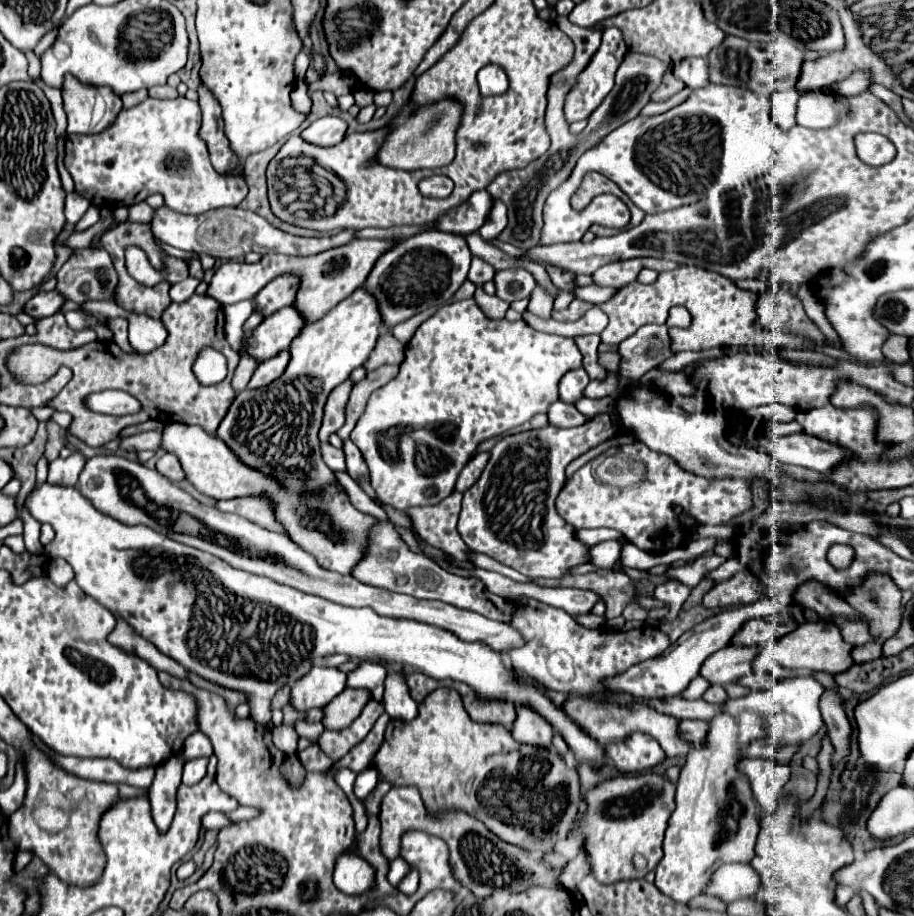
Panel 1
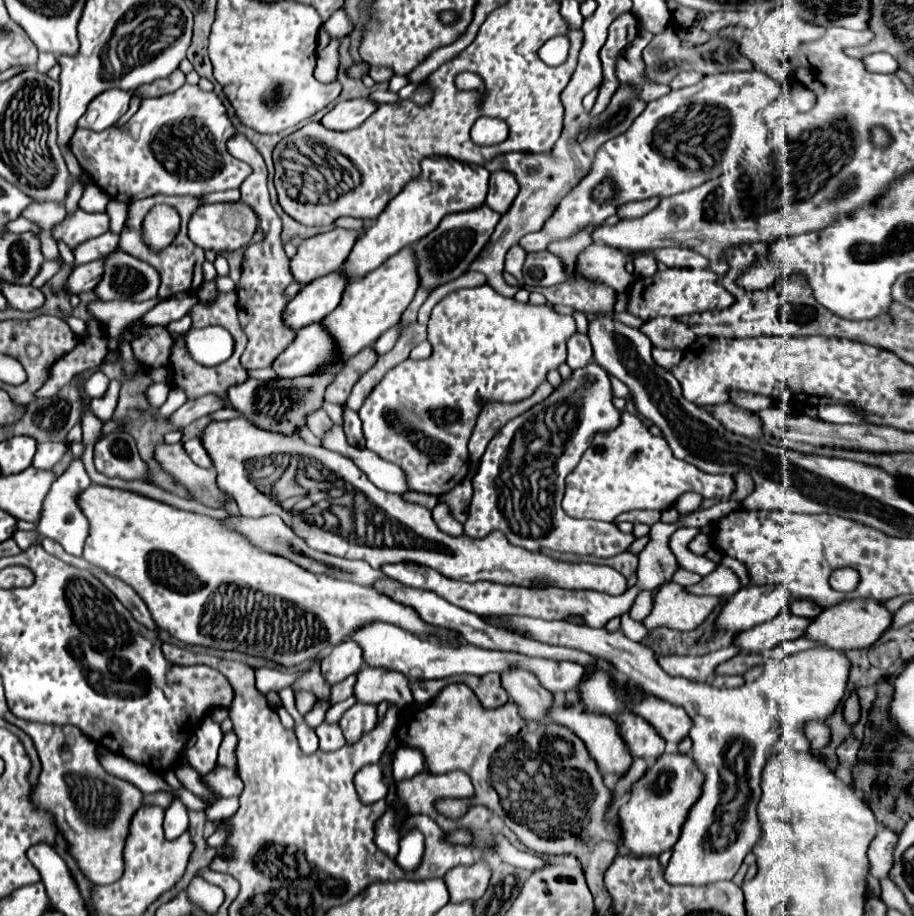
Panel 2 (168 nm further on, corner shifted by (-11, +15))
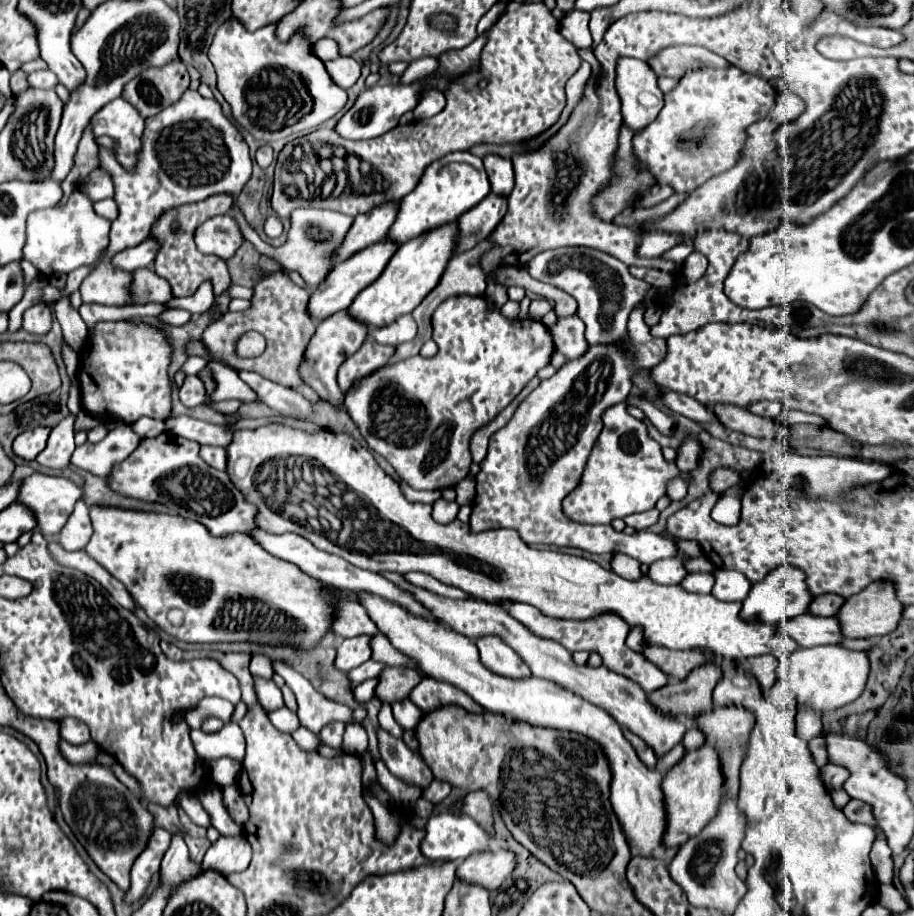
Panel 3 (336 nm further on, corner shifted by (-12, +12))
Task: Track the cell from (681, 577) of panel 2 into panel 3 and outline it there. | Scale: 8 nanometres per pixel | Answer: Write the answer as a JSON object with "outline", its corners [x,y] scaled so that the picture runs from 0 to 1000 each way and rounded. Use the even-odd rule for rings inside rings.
{"outline":[[[753,626],[751,632],[744,636],[751,645],[759,647],[777,647],[781,639],[781,626]]]}

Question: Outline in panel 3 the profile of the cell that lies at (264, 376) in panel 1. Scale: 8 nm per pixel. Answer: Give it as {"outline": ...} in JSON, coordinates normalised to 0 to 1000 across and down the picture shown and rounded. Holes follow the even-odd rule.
{"outline":[[[370,340],[363,346],[357,346],[354,350],[348,353],[348,359],[335,381],[333,388],[333,396],[328,398],[328,407],[333,412],[333,416],[357,438],[365,440],[365,442],[374,442],[376,440],[376,429],[372,427],[370,418],[368,418],[368,407],[370,401],[379,394],[379,390],[383,390],[385,385],[389,385],[394,381],[394,377],[398,374],[398,370],[403,368],[403,357],[400,353],[387,348],[383,344],[383,340]]]}

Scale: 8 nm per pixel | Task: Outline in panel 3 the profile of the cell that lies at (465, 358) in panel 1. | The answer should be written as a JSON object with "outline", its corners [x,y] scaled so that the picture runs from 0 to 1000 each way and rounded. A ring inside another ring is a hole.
{"outline":[[[503,322],[503,324],[492,324],[490,329],[486,329],[477,342],[473,344],[473,355],[475,355],[475,372],[479,377],[479,385],[475,390],[462,390],[462,388],[455,388],[455,390],[449,390],[449,392],[442,392],[438,396],[429,396],[429,398],[420,398],[416,403],[411,403],[409,407],[392,414],[385,418],[385,422],[376,429],[376,442],[383,451],[383,455],[387,457],[387,462],[392,464],[396,477],[400,479],[400,484],[411,492],[416,495],[431,512],[433,516],[451,532],[451,534],[488,534],[488,532],[497,532],[503,523],[508,523],[512,516],[514,516],[514,508],[516,508],[516,497],[514,497],[514,477],[525,468],[530,466],[530,462],[536,462],[545,451],[556,443],[556,440],[575,422],[575,418],[593,403],[602,396],[602,390],[606,385],[606,377],[604,377],[604,368],[602,368],[602,361],[589,353],[589,350],[558,350],[554,346],[549,346],[549,342],[545,337],[536,337],[534,331],[527,326],[527,324],[510,324],[510,322]]]}

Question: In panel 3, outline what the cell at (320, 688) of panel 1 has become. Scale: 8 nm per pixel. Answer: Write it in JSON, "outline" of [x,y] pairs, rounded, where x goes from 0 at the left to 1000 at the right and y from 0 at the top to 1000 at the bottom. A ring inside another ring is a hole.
{"outline":[[[392,693],[385,698],[376,698],[370,706],[368,726],[374,733],[383,733],[394,724],[400,724],[407,717],[407,706],[403,706],[403,693]]]}

